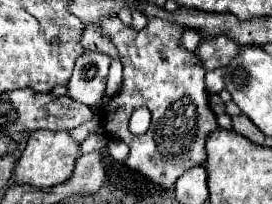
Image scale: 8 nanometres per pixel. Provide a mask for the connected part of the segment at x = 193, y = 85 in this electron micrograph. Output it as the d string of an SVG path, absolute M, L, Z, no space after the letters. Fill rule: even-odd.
M107 16L99 22L99 28L101 28L101 34L107 36L119 50L121 64L123 64L121 88L119 88L117 96L109 100L107 112L103 114L105 134L113 140L123 140L131 148L129 158L125 162L129 168L141 172L143 176L147 176L161 188L173 188L175 180L185 170L205 164L205 160L207 160L205 140L211 132L215 132L219 128L217 118L209 108L209 94L205 88L207 70L197 54L193 54L181 46L181 36L183 36L185 28L181 28L175 22L169 22L163 18L149 18L149 22L143 30L133 30L131 26L125 26L119 20L119 16ZM137 106L147 106L151 110L151 128L143 136L133 136L127 128L129 116Z

